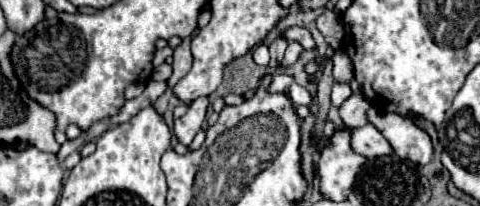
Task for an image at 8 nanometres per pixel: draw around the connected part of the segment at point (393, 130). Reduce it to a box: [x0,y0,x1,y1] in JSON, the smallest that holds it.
[368,107,432,165]

